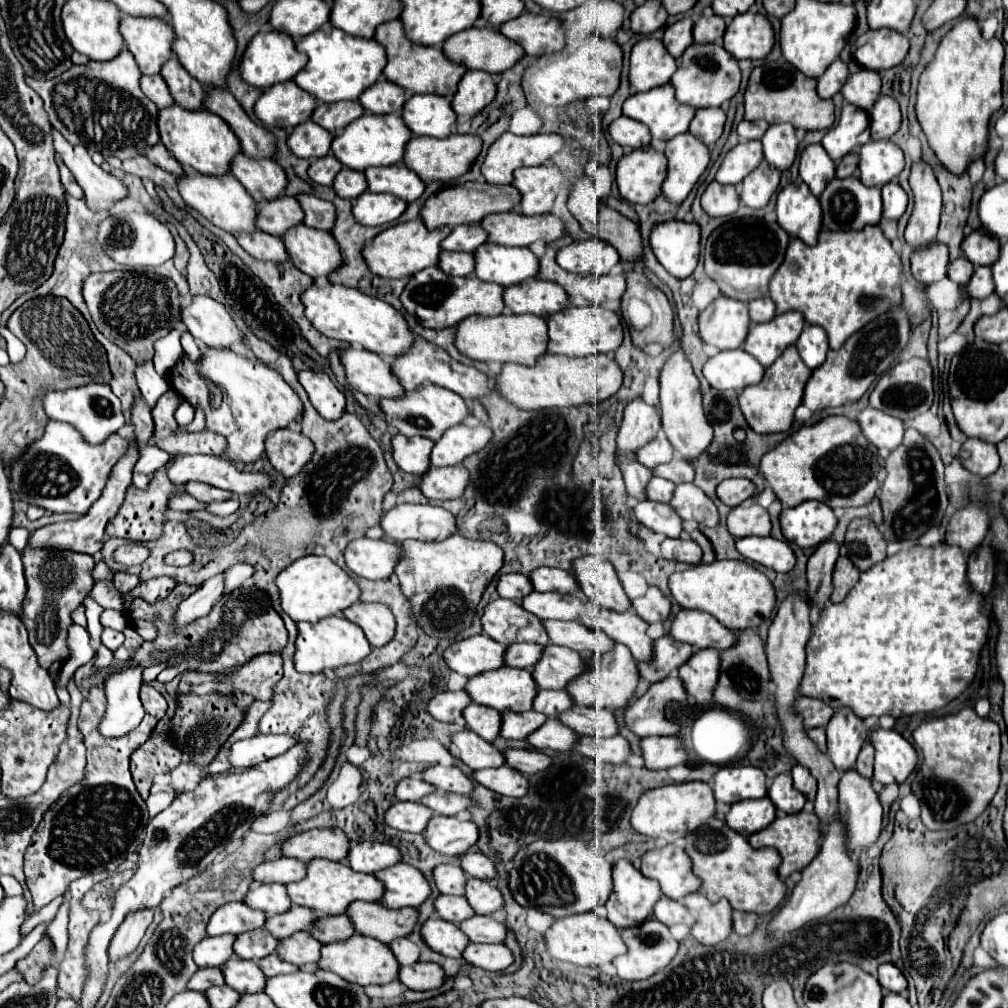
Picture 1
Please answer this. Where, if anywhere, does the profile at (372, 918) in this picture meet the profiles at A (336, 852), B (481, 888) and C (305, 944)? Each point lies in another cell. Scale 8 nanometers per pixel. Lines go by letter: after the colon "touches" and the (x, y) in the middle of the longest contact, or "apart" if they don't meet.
A: apart
B: apart
C: apart

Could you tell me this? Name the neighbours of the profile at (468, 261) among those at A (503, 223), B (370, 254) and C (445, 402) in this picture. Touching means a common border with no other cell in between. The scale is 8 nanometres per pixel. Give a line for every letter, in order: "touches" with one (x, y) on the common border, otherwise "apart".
A: apart
B: touches (438, 257)
C: apart

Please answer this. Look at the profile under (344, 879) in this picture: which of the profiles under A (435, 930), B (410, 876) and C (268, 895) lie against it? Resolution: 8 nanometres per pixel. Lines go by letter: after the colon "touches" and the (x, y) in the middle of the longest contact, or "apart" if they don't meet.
A: apart
B: touches (382, 884)
C: touches (288, 894)

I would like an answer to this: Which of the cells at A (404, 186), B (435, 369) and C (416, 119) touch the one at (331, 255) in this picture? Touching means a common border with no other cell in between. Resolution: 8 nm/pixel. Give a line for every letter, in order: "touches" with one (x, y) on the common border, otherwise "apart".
A: apart
B: apart
C: apart

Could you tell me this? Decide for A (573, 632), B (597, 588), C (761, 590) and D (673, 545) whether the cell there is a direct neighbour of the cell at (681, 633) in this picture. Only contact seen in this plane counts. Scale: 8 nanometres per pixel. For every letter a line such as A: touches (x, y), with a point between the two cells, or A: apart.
A: apart
B: apart
C: touches (712, 616)
D: apart

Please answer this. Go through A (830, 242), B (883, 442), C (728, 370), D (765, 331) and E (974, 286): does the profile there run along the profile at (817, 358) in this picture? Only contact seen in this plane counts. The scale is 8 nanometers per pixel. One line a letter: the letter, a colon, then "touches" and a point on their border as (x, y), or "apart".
A: touches (824, 332)
B: apart
C: apart
D: touches (800, 333)
E: apart

